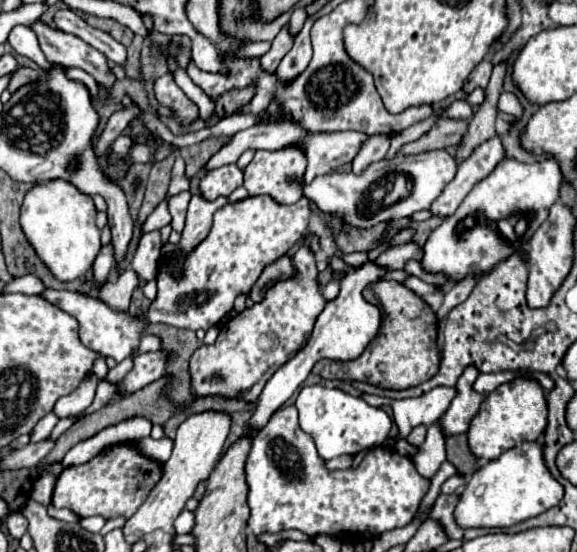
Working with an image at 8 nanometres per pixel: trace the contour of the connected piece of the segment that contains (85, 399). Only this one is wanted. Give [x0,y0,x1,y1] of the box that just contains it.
[54,372,100,418]

